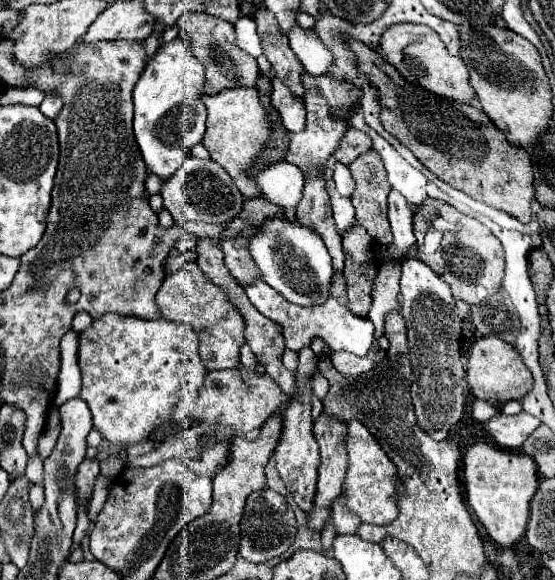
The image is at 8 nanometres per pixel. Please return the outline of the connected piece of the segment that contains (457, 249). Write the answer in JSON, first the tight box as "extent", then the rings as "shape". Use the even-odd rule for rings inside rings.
{"extent":[413,199,503,305],"shape":[[[427,199],[415,209],[413,227],[417,237],[417,259],[429,265],[449,287],[455,299],[477,305],[495,295],[503,279],[503,249],[499,239],[477,219],[467,217],[445,201]],[[427,235],[439,235],[437,247],[429,247]]]}

